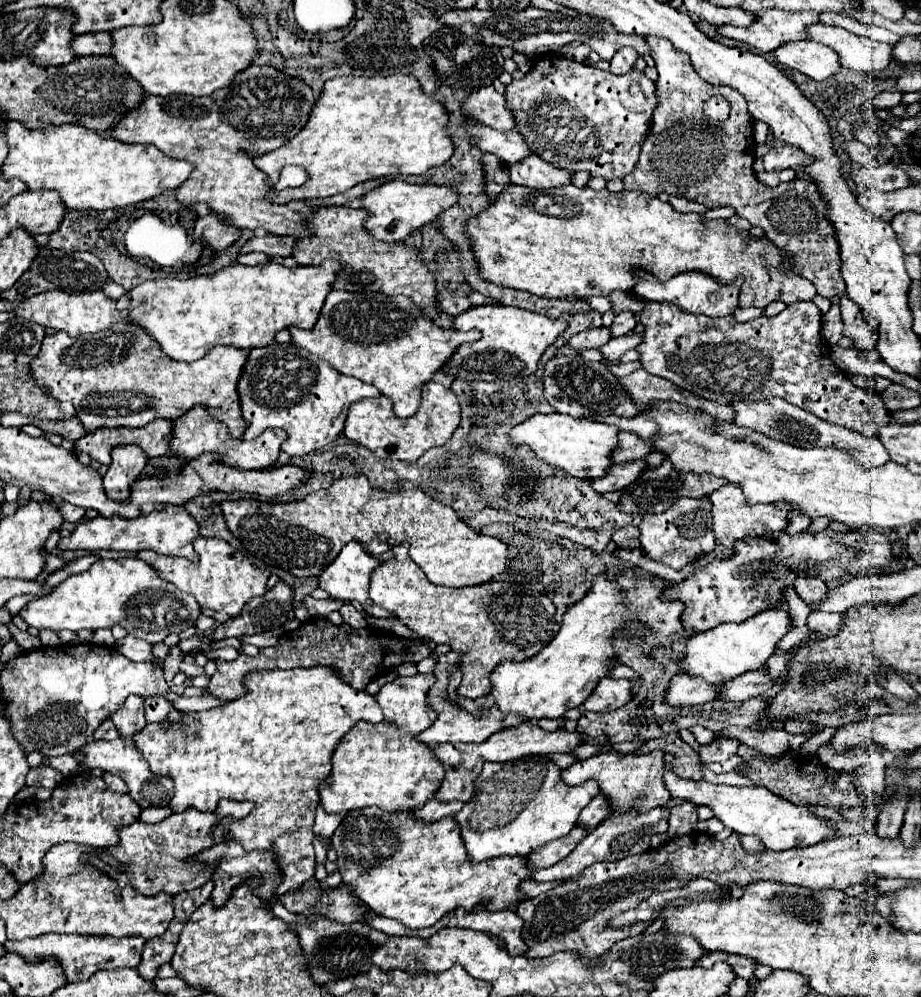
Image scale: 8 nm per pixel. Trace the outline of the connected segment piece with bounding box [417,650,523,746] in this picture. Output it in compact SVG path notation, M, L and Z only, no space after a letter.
M447 652L443 656L437 658L437 668L435 668L435 676L437 676L437 684L431 686L429 690L429 704L431 708L437 712L437 720L417 736L417 740L429 744L429 746L435 746L435 744L443 744L443 742L485 742L491 734L503 730L503 728L513 728L513 726L519 726L523 724L523 718L519 718L519 714L503 714L499 708L493 708L493 710L481 710L479 716L467 712L465 708L461 706L455 706L453 702L447 700L447 686L449 686L449 674L461 666L461 656L459 652Z

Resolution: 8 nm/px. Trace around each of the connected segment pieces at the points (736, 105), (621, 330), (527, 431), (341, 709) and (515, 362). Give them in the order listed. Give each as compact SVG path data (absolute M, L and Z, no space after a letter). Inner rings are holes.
M647 36L645 42L651 48L651 56L657 62L659 80L657 84L657 98L659 106L653 114L653 124L647 134L647 140L643 144L637 168L623 178L625 190L639 190L647 194L673 194L673 196L685 196L689 200L697 200L705 204L707 208L719 208L719 206L733 206L737 214L751 222L751 226L763 228L765 236L779 246L781 250L789 252L793 256L791 268L797 274L803 274L803 278L811 280L817 288L817 294L825 298L833 298L837 294L845 292L845 282L839 274L839 242L835 242L835 230L831 230L831 222L827 222L827 202L823 202L823 196L819 194L819 188L815 182L805 178L795 178L791 182L783 182L777 188L763 186L753 168L751 160L755 160L755 140L753 140L753 118L747 114L747 100L729 86L711 86L709 82L703 82L695 68L691 66L691 60L687 54L675 50L675 46L657 36ZM711 96L723 96L731 102L731 116L725 122L711 122L703 114L703 102Z
M621 312L615 316L615 322L611 326L613 336L623 336L627 332L631 332L637 326L637 318L633 312Z
M557 412L555 414L535 414L509 432L511 442L515 446L527 444L535 450L535 454L539 458L563 468L571 476L585 478L585 480L603 478L603 474L607 474L607 470L613 466L611 450L615 450L615 446L619 446L617 434L619 434L617 426L609 426L609 424L595 422L589 418L575 420L571 416L563 416Z
M333 666L263 672L257 670L245 678L245 686L249 688L245 696L231 700L221 708L207 712L183 712L183 722L179 726L167 726L165 722L161 726L147 724L145 730L135 734L133 740L155 774L173 776L175 796L171 800L171 810L215 810L223 798L237 802L251 800L257 804L253 814L243 820L223 818L221 826L215 830L215 842L219 842L225 832L231 832L233 840L239 840L247 852L273 848L277 852L277 864L283 874L283 882L279 884L277 894L285 894L299 888L315 874L313 822L315 810L319 806L319 786L329 782L331 756L337 748L337 742L341 742L341 738L359 720L381 722L383 712L371 694L341 682L339 672Z
M477 306L459 316L455 316L455 328L471 330L479 328L483 338L479 342L463 344L453 356L451 362L441 370L441 374L453 374L463 380L509 380L515 376L531 376L537 370L539 358L543 352L563 334L567 328L565 320L551 320L529 310L513 306Z

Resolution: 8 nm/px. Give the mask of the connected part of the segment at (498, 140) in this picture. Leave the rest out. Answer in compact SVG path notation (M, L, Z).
M473 124L469 130L473 134L473 142L483 152L499 156L505 164L521 162L533 154L533 150L527 146L527 142L523 140L523 136L519 132L497 132L483 124L479 124L479 126Z

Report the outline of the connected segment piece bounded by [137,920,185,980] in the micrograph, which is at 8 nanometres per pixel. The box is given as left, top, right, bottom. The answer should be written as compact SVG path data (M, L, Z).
M173 920L171 926L167 928L167 932L165 932L163 936L147 940L145 950L143 950L143 960L141 960L139 968L137 968L143 978L153 980L153 978L157 976L159 968L161 968L163 964L171 962L183 926L185 926L185 920Z

